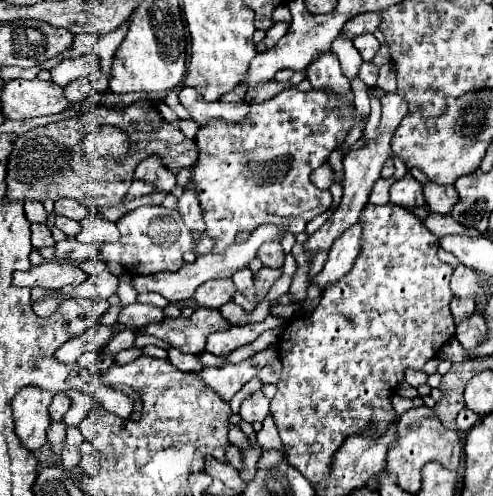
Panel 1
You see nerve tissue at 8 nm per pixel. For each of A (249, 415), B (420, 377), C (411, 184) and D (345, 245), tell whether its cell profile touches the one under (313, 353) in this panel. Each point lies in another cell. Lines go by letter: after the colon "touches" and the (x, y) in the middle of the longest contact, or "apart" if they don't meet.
A: touches (270, 408)
B: touches (410, 368)
C: touches (400, 206)
D: touches (354, 260)

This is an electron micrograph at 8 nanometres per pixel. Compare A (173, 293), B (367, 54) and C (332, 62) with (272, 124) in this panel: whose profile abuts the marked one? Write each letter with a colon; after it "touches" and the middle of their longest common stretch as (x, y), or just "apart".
A: touches (280, 221)
B: apart
C: touches (333, 92)

